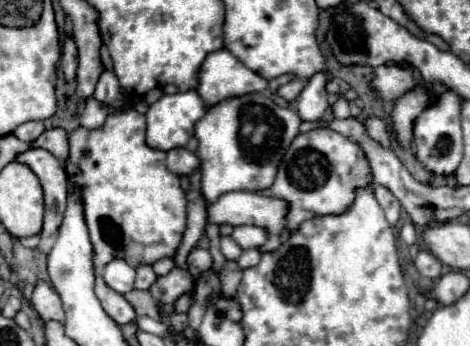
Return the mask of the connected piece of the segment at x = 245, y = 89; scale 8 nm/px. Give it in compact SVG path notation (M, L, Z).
M225 48L215 50L213 54L209 54L209 58L205 58L197 80L197 94L201 94L207 106L213 106L213 102L221 102L221 98L267 90L267 80L237 62L237 58L233 58L233 54L229 54L229 50Z

